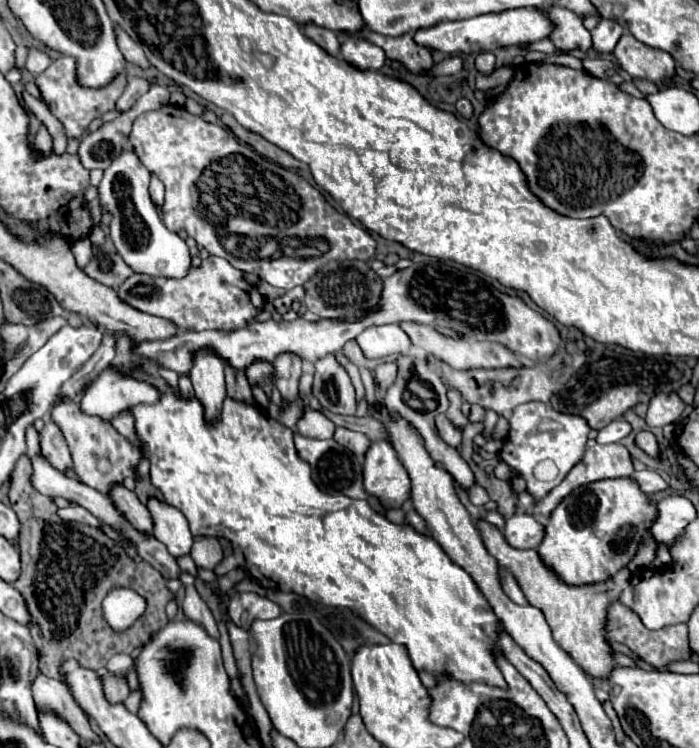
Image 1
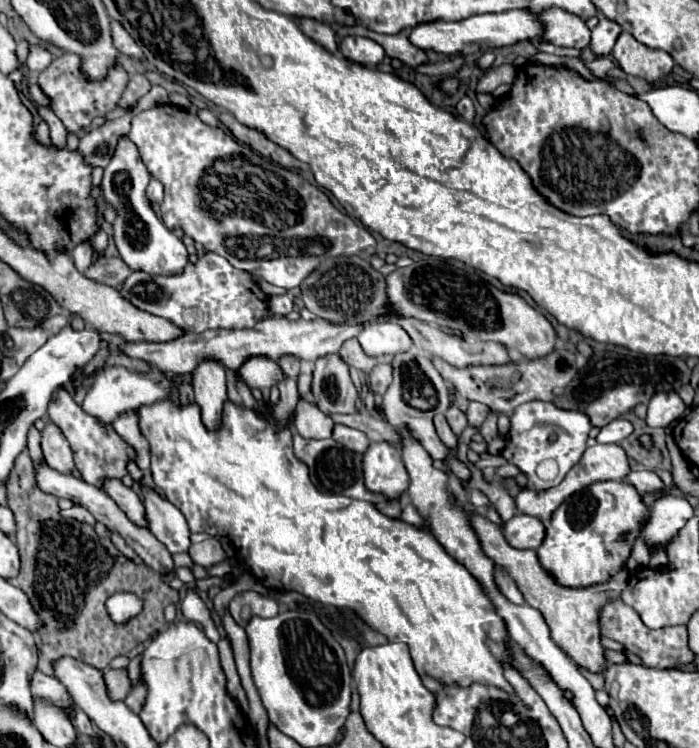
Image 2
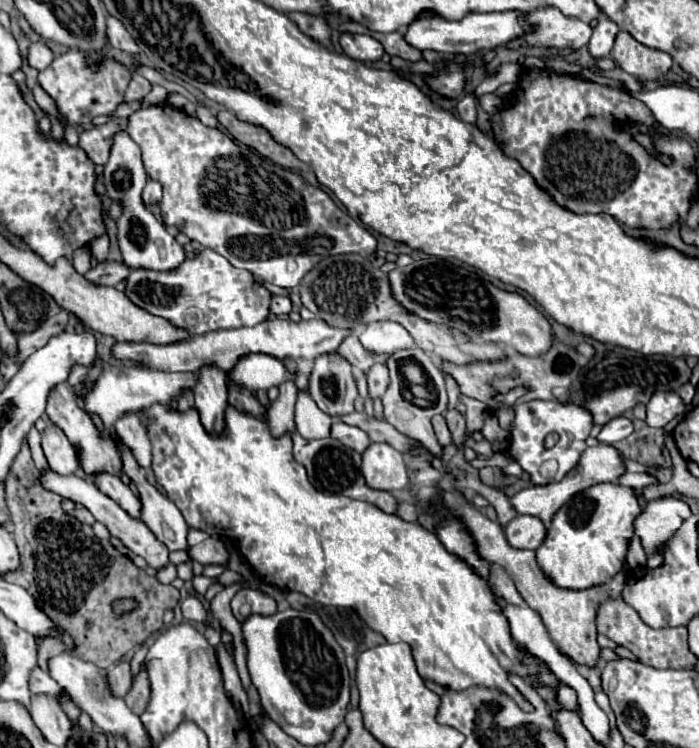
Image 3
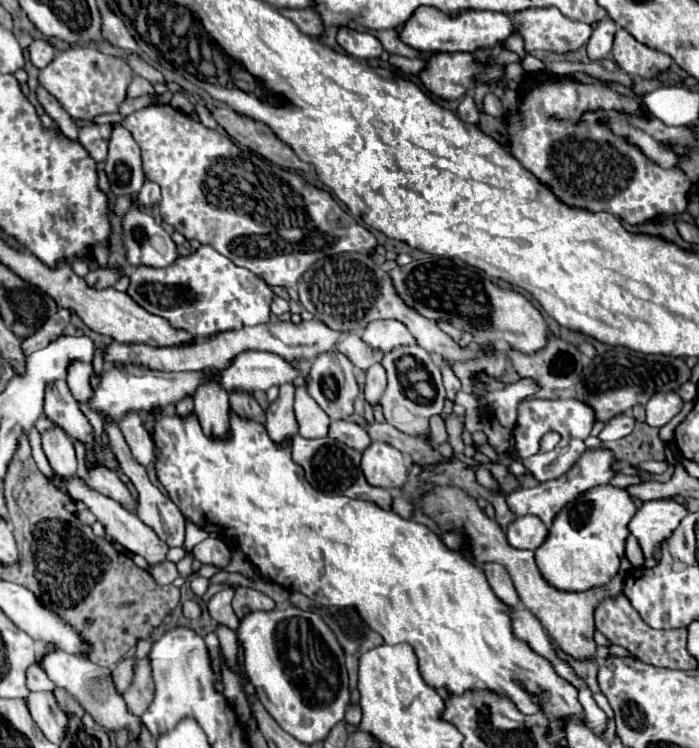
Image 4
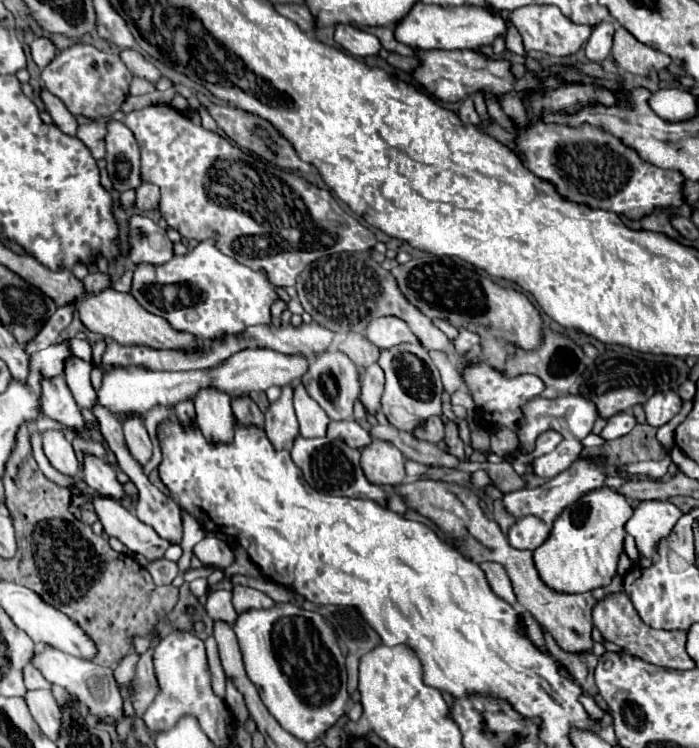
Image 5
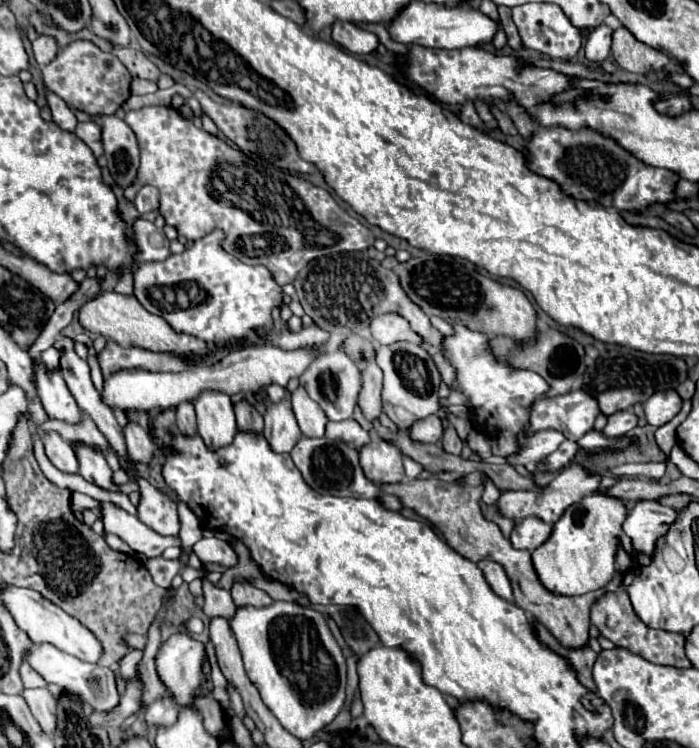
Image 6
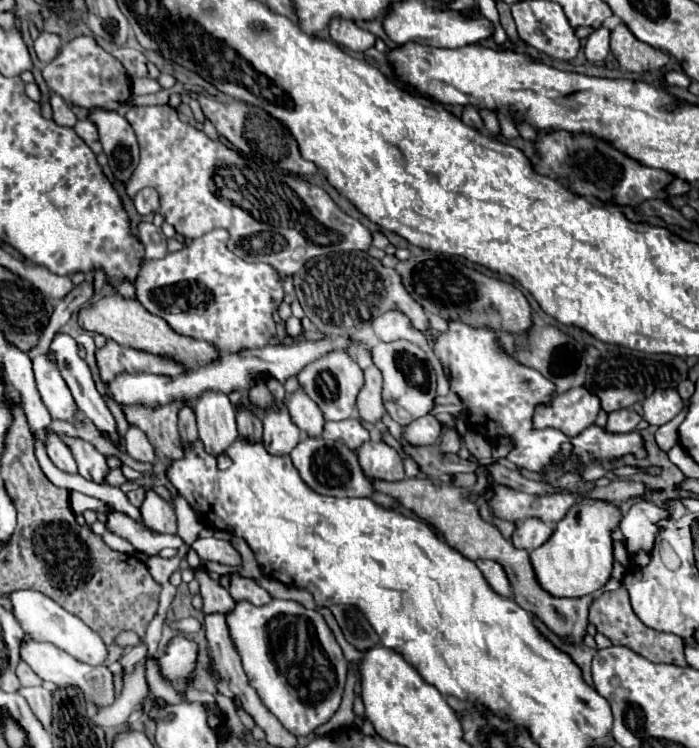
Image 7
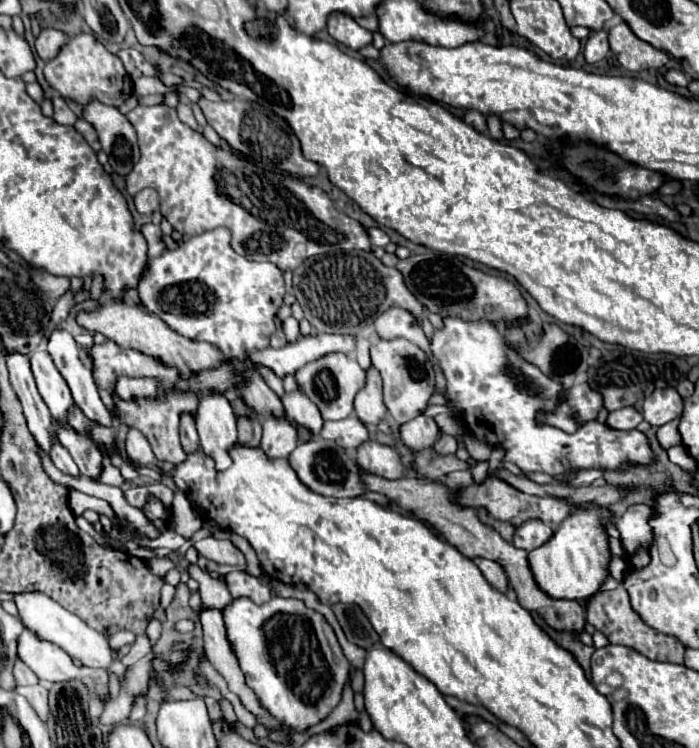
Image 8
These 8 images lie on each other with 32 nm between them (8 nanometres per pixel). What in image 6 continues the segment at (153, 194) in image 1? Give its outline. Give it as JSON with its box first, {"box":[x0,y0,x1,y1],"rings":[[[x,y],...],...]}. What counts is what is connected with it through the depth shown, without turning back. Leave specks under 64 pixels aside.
{"box":[134,186,158,214],"rings":[[[144,186],[140,188],[140,192],[136,194],[134,206],[140,214],[148,214],[152,210],[158,210],[158,190],[154,186]]]}

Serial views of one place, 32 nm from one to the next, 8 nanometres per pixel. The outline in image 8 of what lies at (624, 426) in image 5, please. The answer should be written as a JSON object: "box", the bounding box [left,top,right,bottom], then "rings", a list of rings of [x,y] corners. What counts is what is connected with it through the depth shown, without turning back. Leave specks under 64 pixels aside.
{"box":[606,406,642,430],"rings":[[[626,406],[626,408],[610,412],[606,422],[608,422],[608,426],[612,426],[616,430],[632,430],[642,422],[642,414],[636,408]]]}

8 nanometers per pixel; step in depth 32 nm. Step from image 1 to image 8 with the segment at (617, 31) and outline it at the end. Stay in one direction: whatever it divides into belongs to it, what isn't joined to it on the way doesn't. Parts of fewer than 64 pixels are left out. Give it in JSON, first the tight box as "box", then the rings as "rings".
{"box":[584,30,610,64],"rings":[[[600,30],[600,32],[594,32],[588,36],[588,42],[584,46],[584,58],[588,64],[596,64],[596,62],[604,60],[608,52],[610,52],[610,48],[608,48],[606,30]]]}

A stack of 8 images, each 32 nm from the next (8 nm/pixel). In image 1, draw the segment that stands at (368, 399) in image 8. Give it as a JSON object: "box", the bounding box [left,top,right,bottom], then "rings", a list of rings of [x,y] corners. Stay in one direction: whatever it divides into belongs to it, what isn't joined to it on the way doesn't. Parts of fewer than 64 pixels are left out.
{"box":[374,362,396,392],"rings":[[[382,362],[374,368],[374,384],[380,388],[380,392],[386,392],[390,384],[394,384],[394,376],[396,376],[394,362]]]}

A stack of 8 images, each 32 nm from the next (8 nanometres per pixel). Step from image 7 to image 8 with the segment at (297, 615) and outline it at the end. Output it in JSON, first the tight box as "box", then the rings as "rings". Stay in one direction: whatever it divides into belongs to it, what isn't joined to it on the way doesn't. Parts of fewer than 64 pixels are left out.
{"box":[222,596,350,732],"rings":[[[272,596],[266,604],[254,604],[250,598],[234,598],[222,610],[222,618],[246,684],[250,684],[262,708],[276,720],[296,732],[304,732],[336,708],[348,680],[350,664],[322,614],[306,608],[298,598]]]}

